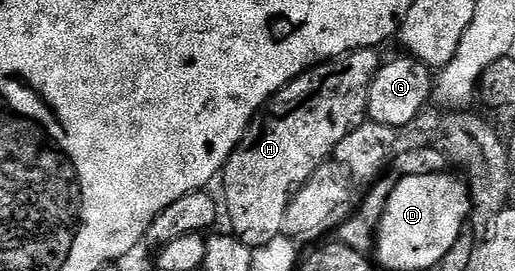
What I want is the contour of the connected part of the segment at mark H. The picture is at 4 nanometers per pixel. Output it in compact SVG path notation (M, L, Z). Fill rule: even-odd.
M360 48L309 68L291 84L280 89L250 123L250 129L244 134L238 151L230 155L220 173L220 184L226 187L224 216L230 219L229 231L251 250L282 235L284 213L288 211L290 199L300 190L300 186L304 186L304 182L308 182L308 178L312 178L312 174L316 174L321 164L333 157L334 148L368 120L368 90L380 67L378 54L373 48Z

